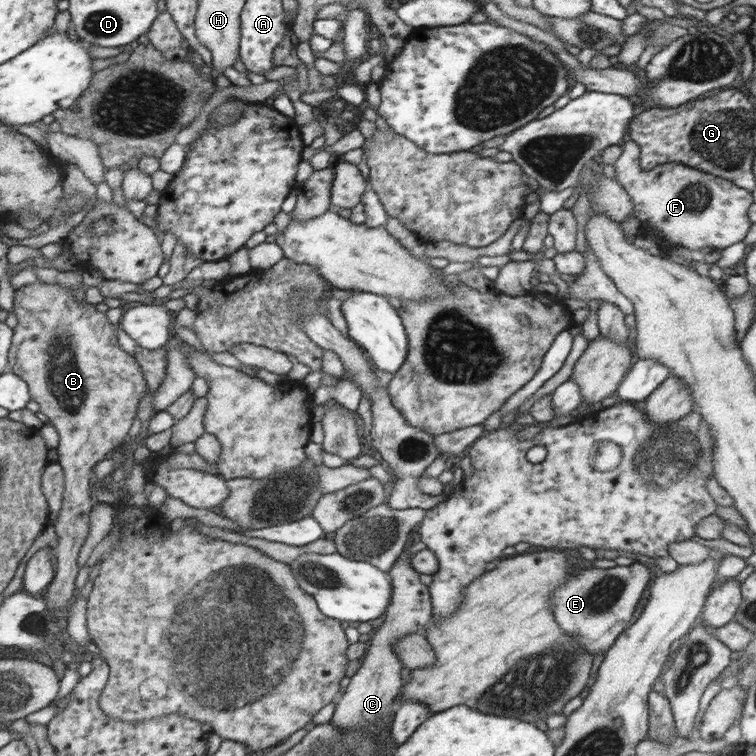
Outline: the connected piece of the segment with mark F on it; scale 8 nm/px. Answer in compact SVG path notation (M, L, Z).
M625 142L620 144L621 154L613 161L613 170L615 179L621 188L627 193L631 202L632 217L640 220L642 231L640 234L646 234L660 248L662 255L667 256L675 263L683 263L684 266L697 270L689 257L681 254L679 250L713 250L718 253L723 248L742 242L752 226L748 216L749 207L753 204L753 198L748 190L737 186L729 179L721 178L717 175L707 174L704 171L693 167L687 167L681 163L669 162L665 165L657 165L651 170L644 170L638 162L639 149L635 144Z

